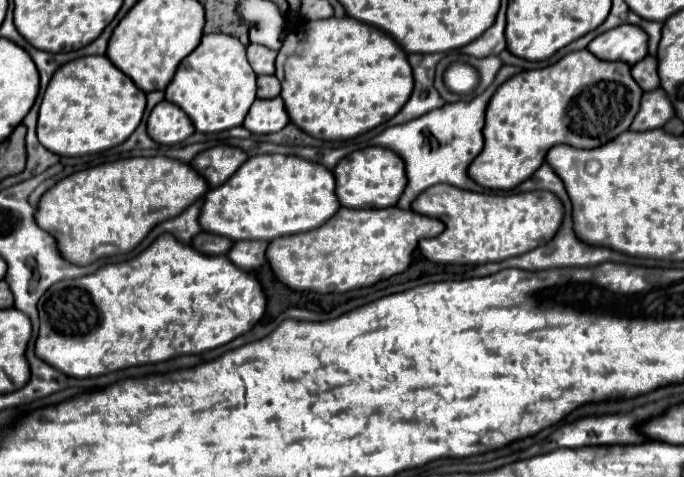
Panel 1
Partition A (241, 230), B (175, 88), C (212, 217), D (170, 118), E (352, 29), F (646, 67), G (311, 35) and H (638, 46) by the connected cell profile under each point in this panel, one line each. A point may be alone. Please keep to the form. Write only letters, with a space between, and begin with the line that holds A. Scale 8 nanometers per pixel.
A C
B
D
E G
F
H

